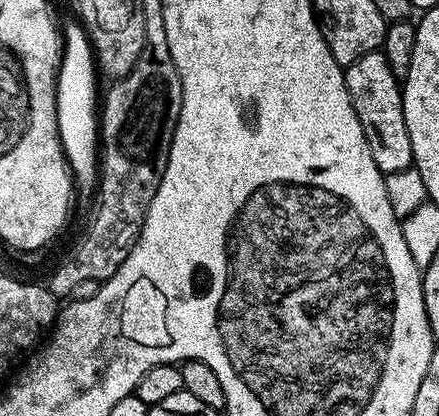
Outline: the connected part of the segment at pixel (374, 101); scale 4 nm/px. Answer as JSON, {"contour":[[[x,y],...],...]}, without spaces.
{"contour":[[[375,51],[368,55],[360,55],[356,63],[345,66],[344,72],[356,119],[360,119],[360,127],[364,131],[364,139],[368,139],[372,159],[376,159],[376,167],[384,175],[411,168],[414,156],[412,139],[408,139],[408,127],[404,123],[402,87],[392,67],[388,67],[386,54]]]}

